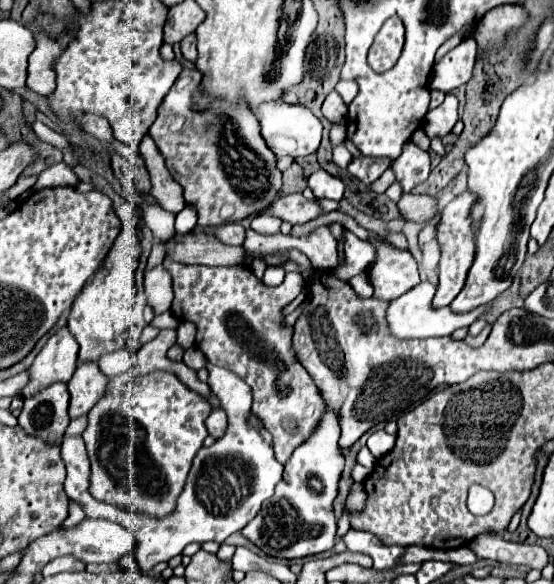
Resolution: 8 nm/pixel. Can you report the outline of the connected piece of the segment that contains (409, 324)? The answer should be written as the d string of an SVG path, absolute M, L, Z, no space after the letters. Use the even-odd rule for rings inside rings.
M421 282L415 288L411 288L409 292L405 292L403 296L395 298L387 308L387 322L389 322L391 334L395 338L431 338L431 336L439 338L439 336L449 336L459 328L471 326L475 320L485 316L491 308L489 304L485 304L483 308L475 308L471 312L455 314L447 306L445 308L433 308L431 300L433 300L433 284L431 282Z

